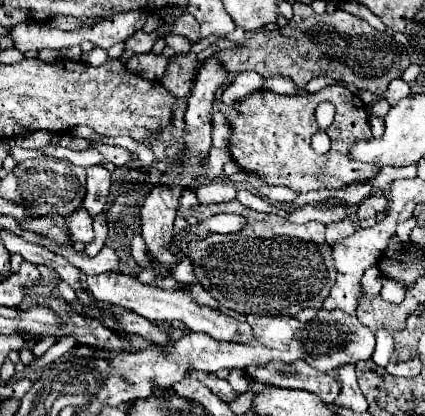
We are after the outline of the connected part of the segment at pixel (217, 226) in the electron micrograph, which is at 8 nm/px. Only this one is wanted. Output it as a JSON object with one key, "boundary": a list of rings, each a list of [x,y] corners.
{"boundary":[[[227,213],[227,215],[215,215],[215,217],[209,217],[205,221],[201,221],[197,227],[187,227],[189,233],[197,233],[201,237],[207,237],[209,233],[233,233],[233,231],[239,231],[245,227],[245,219],[239,217],[239,215],[233,215],[233,213]]]}

